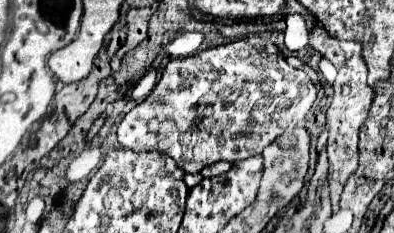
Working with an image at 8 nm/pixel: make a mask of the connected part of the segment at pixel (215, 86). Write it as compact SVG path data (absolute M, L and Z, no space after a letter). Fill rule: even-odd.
M261 36L239 38L235 42L207 48L187 58L171 60L153 92L127 112L117 128L117 140L123 148L135 152L157 150L171 156L177 166L189 174L201 172L205 166L219 160L237 162L251 156L259 156L277 136L289 132L301 124L313 102L317 98L317 88L309 76L287 64L281 50Z

